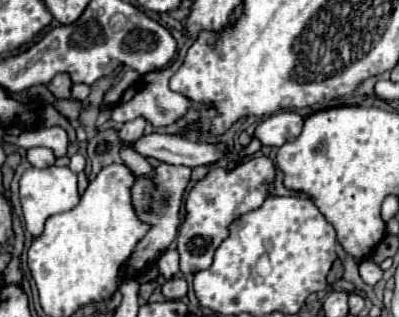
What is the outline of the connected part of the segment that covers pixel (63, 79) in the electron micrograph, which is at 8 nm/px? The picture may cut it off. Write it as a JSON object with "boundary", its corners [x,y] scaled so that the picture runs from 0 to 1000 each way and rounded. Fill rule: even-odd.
{"boundary":[[[145,233],[145,240],[135,240],[115,278],[135,297],[135,309],[145,309],[145,315],[165,309],[165,315],[175,315],[180,259],[175,259],[175,240],[170,240],[170,233]]]}

